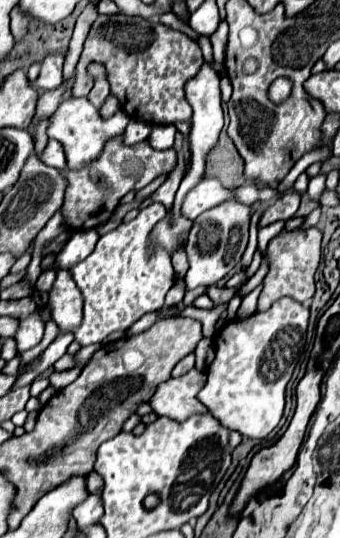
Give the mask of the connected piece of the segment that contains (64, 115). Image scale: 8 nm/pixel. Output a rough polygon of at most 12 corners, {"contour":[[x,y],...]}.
{"contour":[[69,98],[51,116],[49,138],[67,168],[81,170],[129,124],[107,120],[87,98]]}

